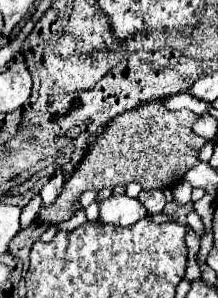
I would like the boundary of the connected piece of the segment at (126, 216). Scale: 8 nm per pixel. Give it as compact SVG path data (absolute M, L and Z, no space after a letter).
M113 195L105 203L99 205L99 215L103 223L113 225L133 225L139 219L147 217L147 209L139 203L139 199L131 199L127 195Z

